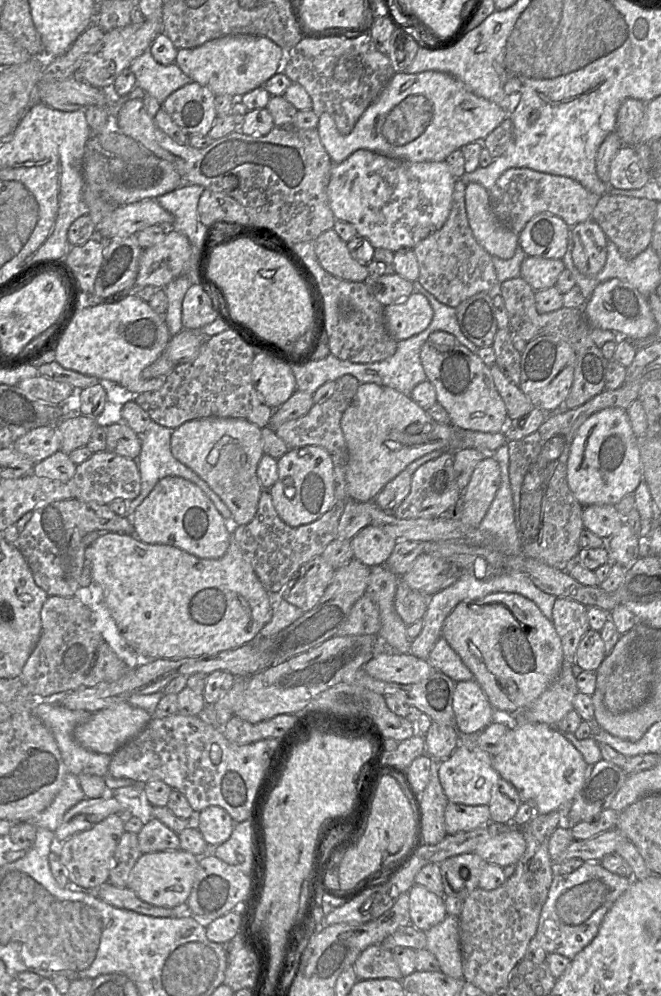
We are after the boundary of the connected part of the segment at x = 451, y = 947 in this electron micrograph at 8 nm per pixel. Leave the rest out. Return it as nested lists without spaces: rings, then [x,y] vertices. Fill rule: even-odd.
[[[447,915],[441,923],[425,931],[425,935],[425,949],[435,955],[440,971],[454,979],[463,979],[459,916]]]

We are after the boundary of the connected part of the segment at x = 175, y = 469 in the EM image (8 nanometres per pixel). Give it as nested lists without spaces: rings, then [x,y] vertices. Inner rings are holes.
[[[151,421],[143,436],[141,436],[141,451],[137,459],[137,465],[141,478],[141,489],[139,495],[136,498],[131,501],[126,501],[126,516],[128,518],[131,518],[130,512],[134,511],[141,504],[141,502],[148,496],[148,494],[152,491],[152,489],[160,479],[167,476],[177,476],[187,479],[200,487],[203,492],[211,499],[223,518],[228,522],[232,522],[232,514],[230,510],[218,497],[218,495],[194,471],[182,464],[172,455],[170,449],[170,440],[172,433],[173,429],[167,428],[155,423],[154,421]]]

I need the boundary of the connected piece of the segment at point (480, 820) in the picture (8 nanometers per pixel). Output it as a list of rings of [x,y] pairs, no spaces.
[[[450,802],[445,808],[444,820],[447,835],[472,831],[491,822],[488,805],[467,806]]]

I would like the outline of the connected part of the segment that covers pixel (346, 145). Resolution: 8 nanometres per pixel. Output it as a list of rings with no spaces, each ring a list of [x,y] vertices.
[[[395,72],[349,134],[341,134],[327,112],[319,115],[317,130],[333,164],[343,162],[360,149],[409,162],[441,162],[467,144],[480,142],[483,147],[485,138],[506,118],[500,106],[474,94],[450,74]]]

